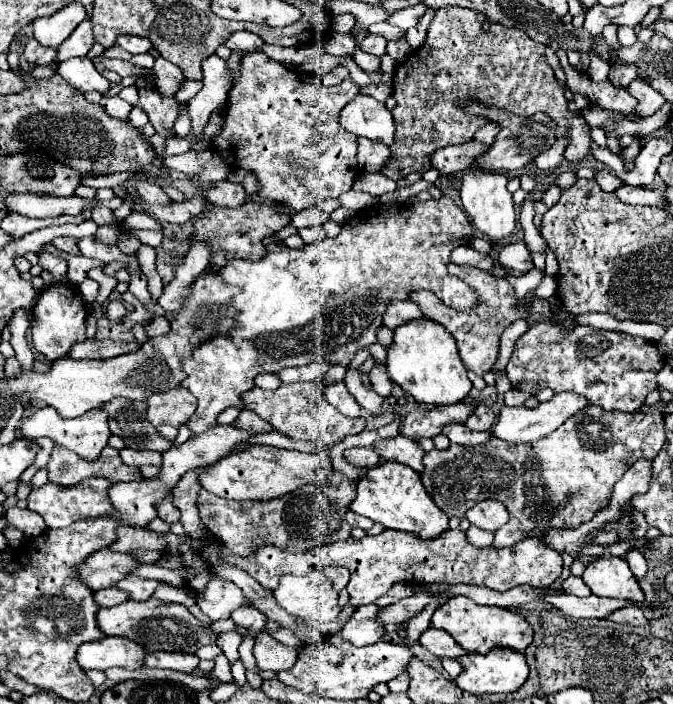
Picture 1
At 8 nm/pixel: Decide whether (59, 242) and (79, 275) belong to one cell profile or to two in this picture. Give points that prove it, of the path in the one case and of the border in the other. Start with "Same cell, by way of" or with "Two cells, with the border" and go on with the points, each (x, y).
Two cells, with the border (51, 243), (52, 245), (54, 245), (54, 247), (56, 247), (56, 249), (59, 249), (64, 253), (74, 255), (79, 254)

